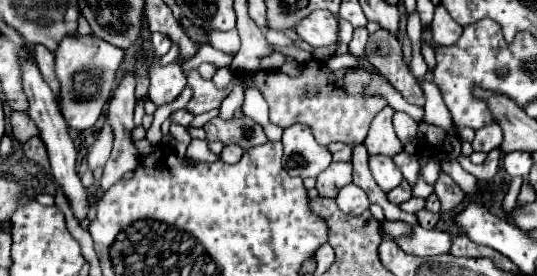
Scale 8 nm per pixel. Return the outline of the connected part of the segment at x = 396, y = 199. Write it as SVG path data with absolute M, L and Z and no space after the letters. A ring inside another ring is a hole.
M401 181L401 185L395 187L395 189L391 189L391 191L387 193L387 197L389 197L389 201L395 203L395 205L407 201L407 199L411 197L411 187L409 187L409 183L407 183L407 181Z

